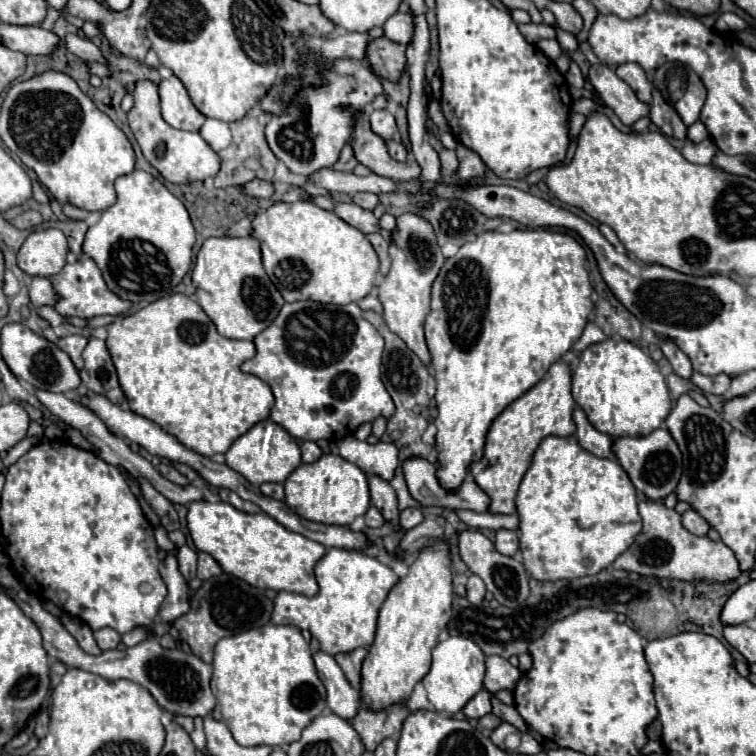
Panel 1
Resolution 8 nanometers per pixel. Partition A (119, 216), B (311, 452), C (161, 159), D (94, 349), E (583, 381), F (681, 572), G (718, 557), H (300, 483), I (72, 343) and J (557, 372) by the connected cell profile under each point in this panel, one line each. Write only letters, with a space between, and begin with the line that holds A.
A
B
C
D
E
F G
H
I
J

